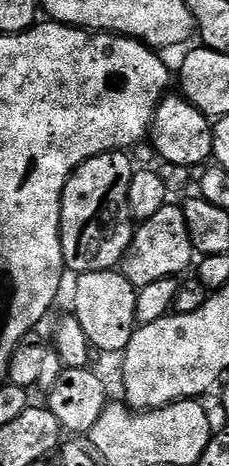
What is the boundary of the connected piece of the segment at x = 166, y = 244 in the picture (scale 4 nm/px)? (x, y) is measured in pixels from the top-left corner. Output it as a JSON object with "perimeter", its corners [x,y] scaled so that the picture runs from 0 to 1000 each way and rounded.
{"perimeter":[[[729,440],[699,448],[699,457],[646,466],[646,474],[598,481],[585,513],[568,519],[568,532],[550,536],[524,579],[598,620],[629,612],[664,612],[664,603],[790,592],[790,582],[825,577],[830,562],[838,573],[847,554],[856,556],[847,519],[821,500],[821,474],[803,466],[795,444]]]}

